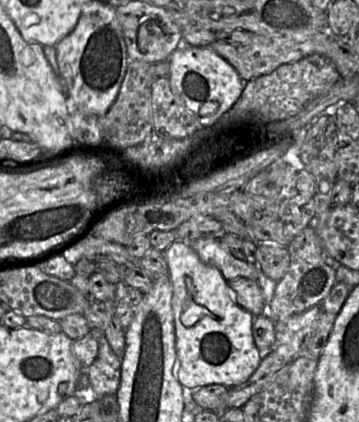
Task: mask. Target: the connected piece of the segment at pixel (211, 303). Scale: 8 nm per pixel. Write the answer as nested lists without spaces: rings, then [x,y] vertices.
[[[175,240],[161,253],[168,266],[173,286],[172,308],[175,326],[177,354],[177,380],[189,388],[201,388],[210,384],[234,387],[245,382],[261,362],[259,349],[252,335],[254,316],[242,309],[231,296],[231,289],[220,270],[202,262],[189,241]]]

